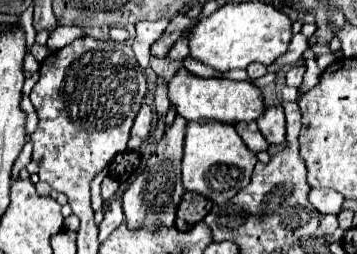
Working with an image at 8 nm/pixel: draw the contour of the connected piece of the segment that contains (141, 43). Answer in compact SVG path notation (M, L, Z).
M170 16L156 20L156 22L138 22L138 34L134 38L132 50L138 56L138 64L142 70L148 68L148 60L150 60L150 46L154 44L154 40L160 38L160 34L164 34L166 26L170 24Z

